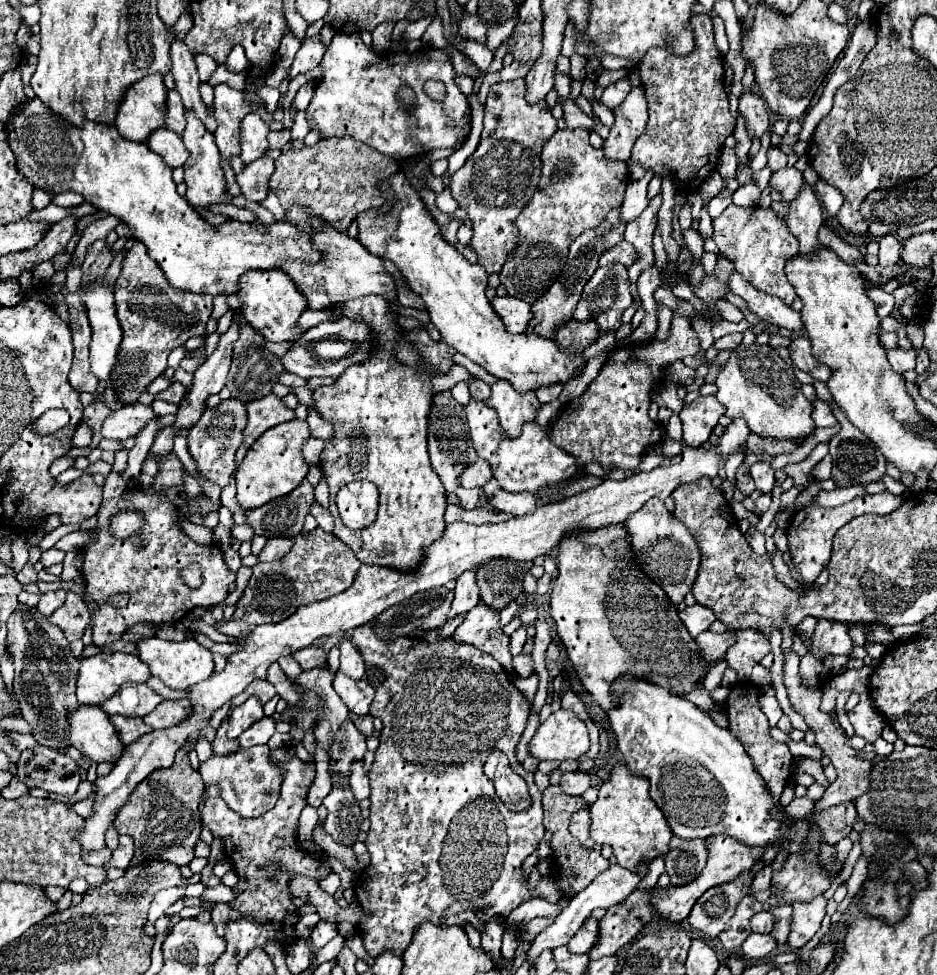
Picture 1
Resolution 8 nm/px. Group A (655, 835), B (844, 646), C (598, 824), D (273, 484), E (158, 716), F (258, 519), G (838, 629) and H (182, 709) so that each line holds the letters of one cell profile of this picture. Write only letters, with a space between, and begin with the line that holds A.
A C
B G
D
E H
F

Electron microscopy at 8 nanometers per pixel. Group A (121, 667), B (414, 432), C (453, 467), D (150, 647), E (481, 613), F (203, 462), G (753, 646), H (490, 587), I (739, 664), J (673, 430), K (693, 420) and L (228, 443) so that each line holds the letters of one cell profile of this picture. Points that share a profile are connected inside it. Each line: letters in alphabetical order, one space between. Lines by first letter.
A
B
C
D
E
F L
G I
H
J
K

